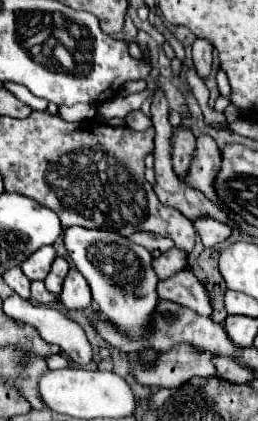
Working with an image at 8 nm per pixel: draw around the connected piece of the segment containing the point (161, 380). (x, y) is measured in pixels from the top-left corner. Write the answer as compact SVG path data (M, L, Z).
M179 345L169 353L159 353L155 367L141 365L133 353L129 359L133 375L147 387L179 389L193 377L215 377L215 367L211 363L213 355L199 353L191 349L191 345Z

